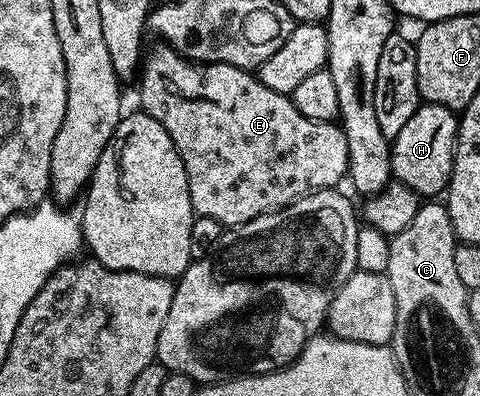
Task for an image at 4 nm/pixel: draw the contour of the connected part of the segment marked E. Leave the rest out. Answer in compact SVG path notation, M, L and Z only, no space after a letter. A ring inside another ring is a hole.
M159 43L159 46L150 53L151 50L142 62L141 80L138 82L138 85L140 84L139 97L143 100L141 109L142 112L147 113L153 119L157 119L157 123L161 123L165 127L165 131L169 131L169 139L173 139L173 143L181 155L181 163L185 167L185 175L189 183L187 199L189 208L195 212L196 217L217 219L217 223L221 223L225 227L244 225L249 223L249 219L257 219L257 215L262 213L271 213L275 209L287 208L288 205L302 197L304 193L314 193L317 189L330 189L338 186L340 184L338 181L347 177L349 147L342 128L338 124L330 121L305 119L305 115L301 115L301 111L297 111L297 107L291 102L288 94L278 93L272 91L270 87L265 87L265 83L261 83L254 72L238 69L225 63L209 65L198 61L188 61L187 58L182 57L176 49L171 48L166 43Z

